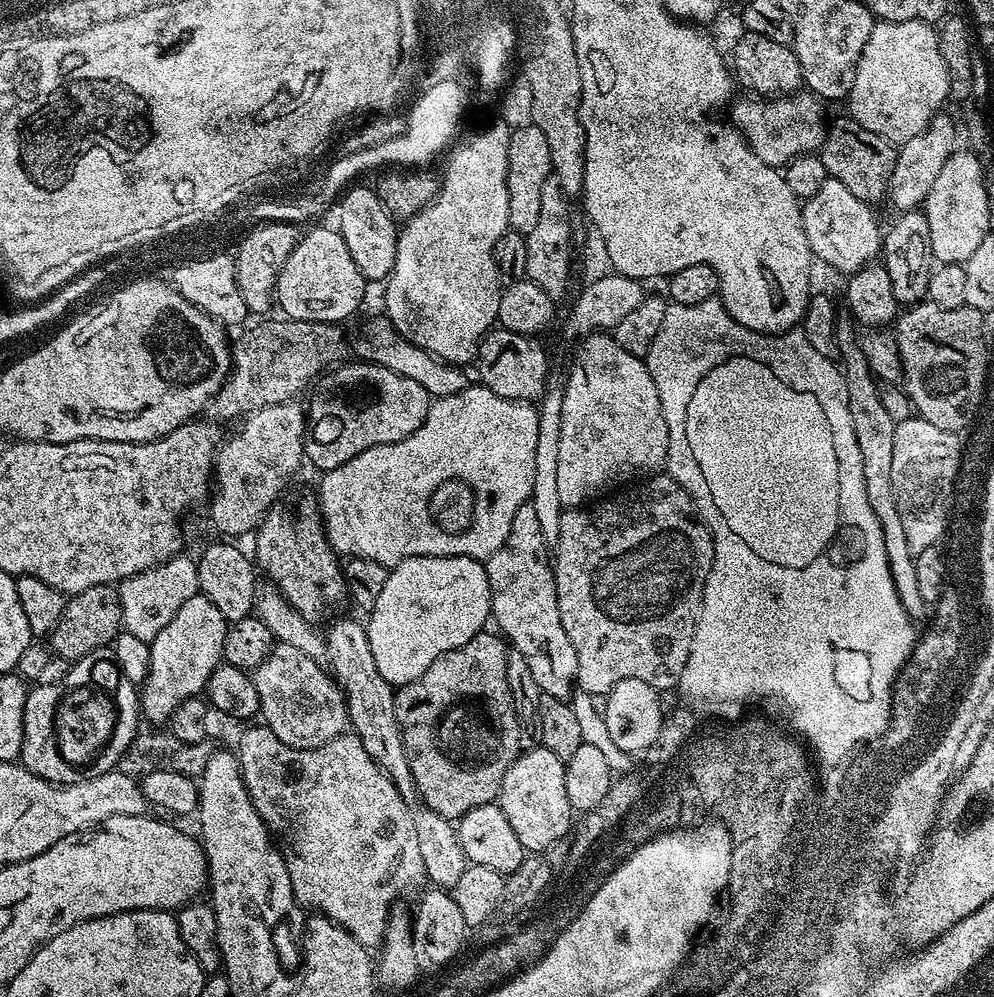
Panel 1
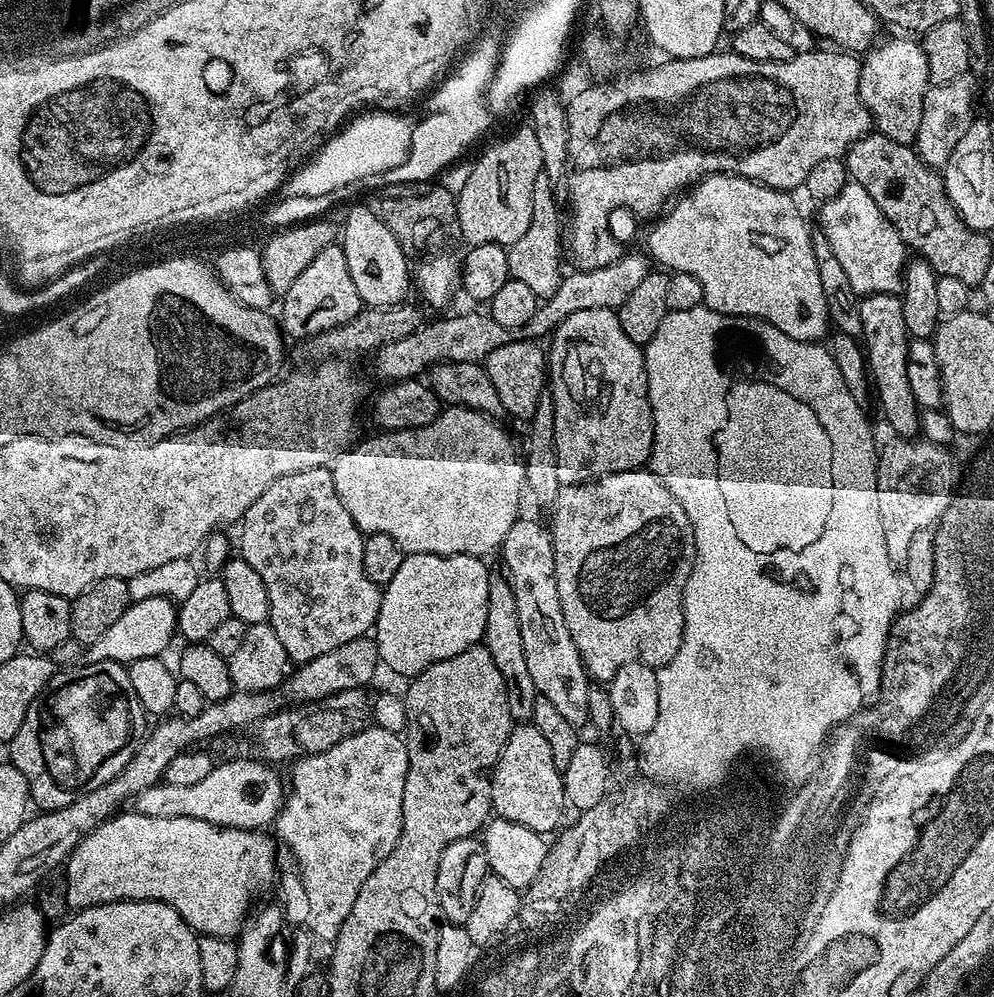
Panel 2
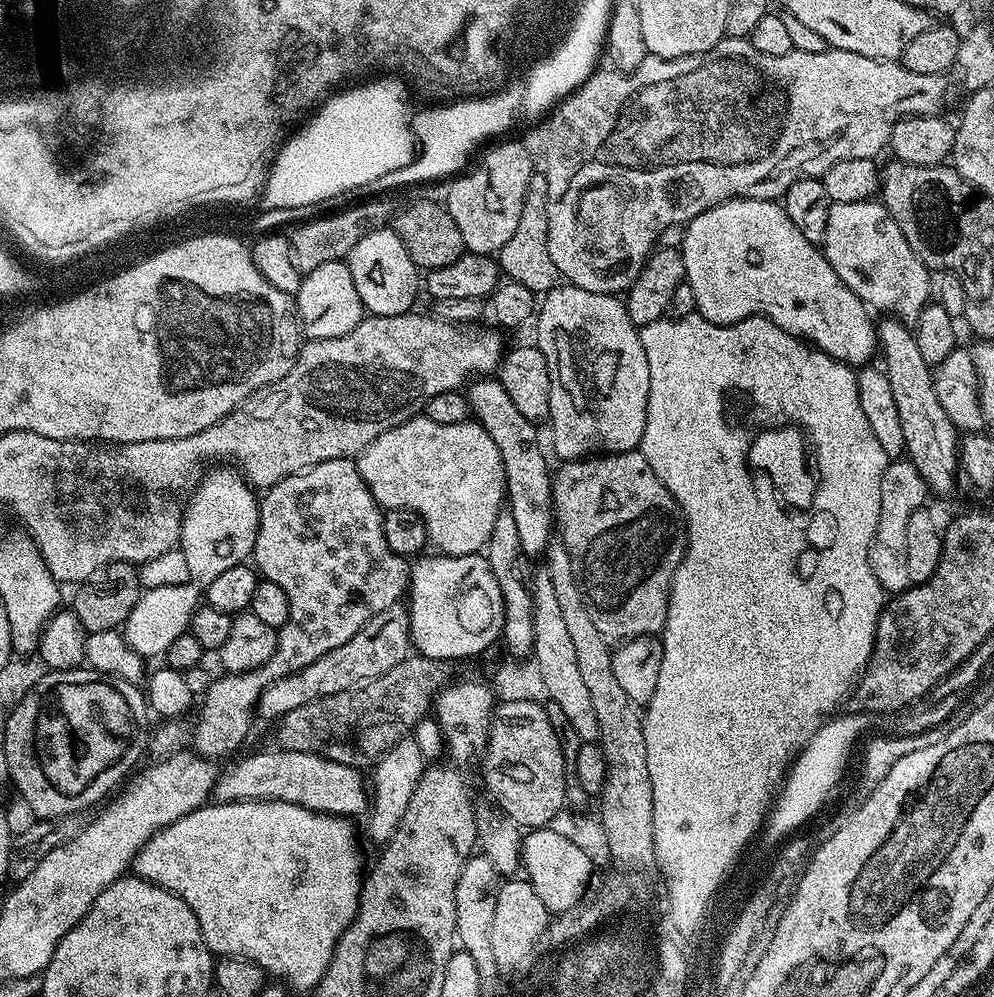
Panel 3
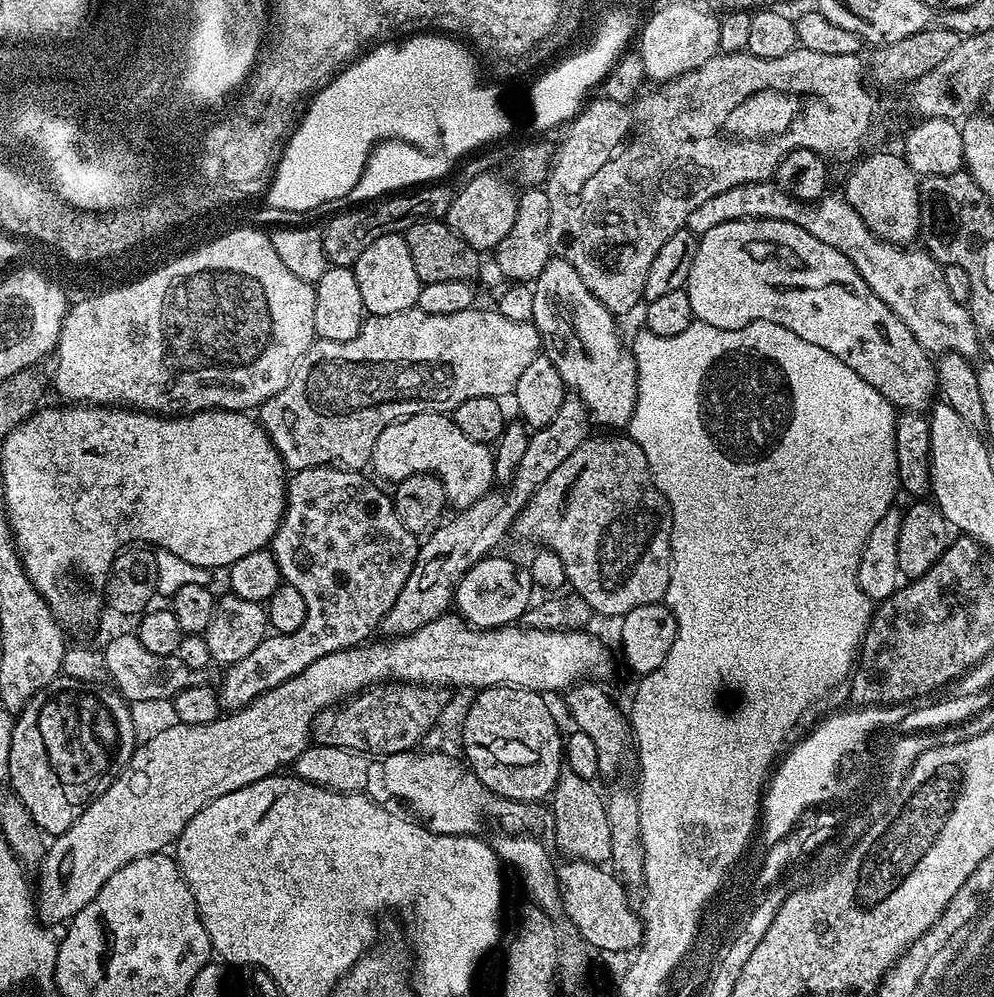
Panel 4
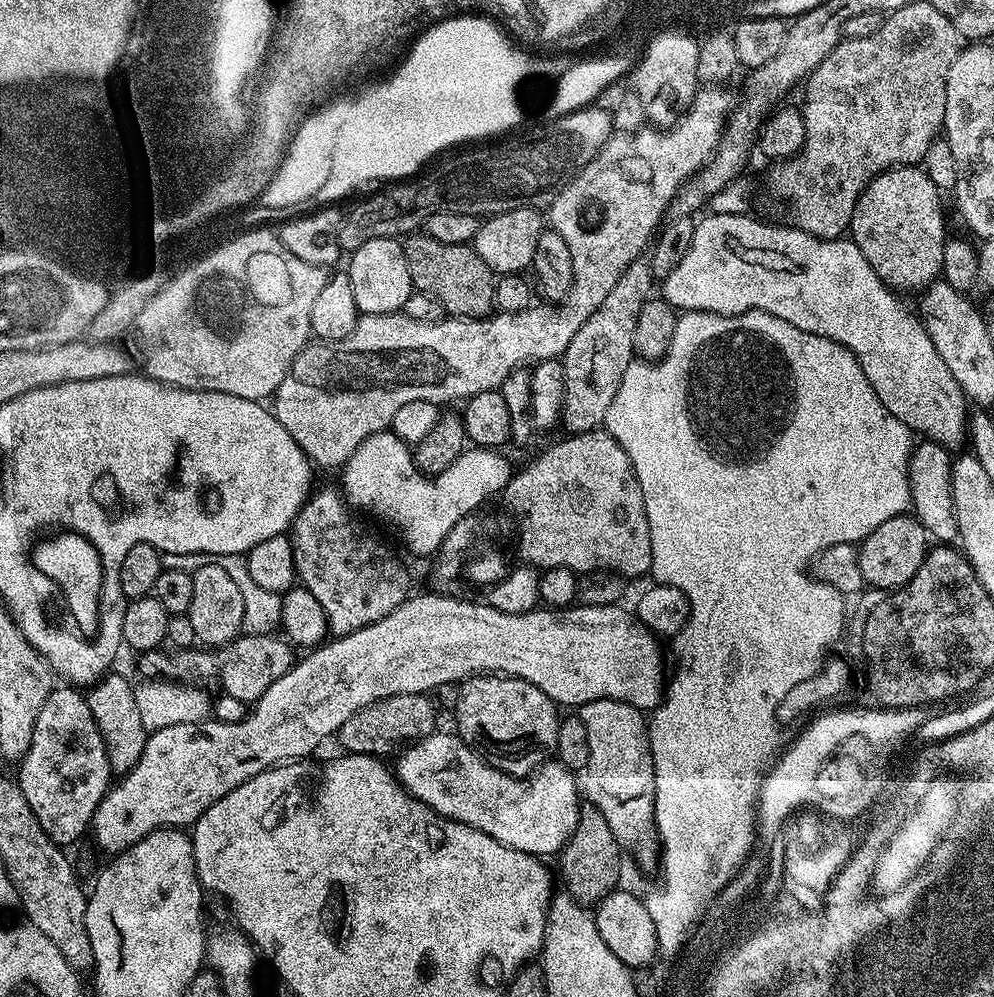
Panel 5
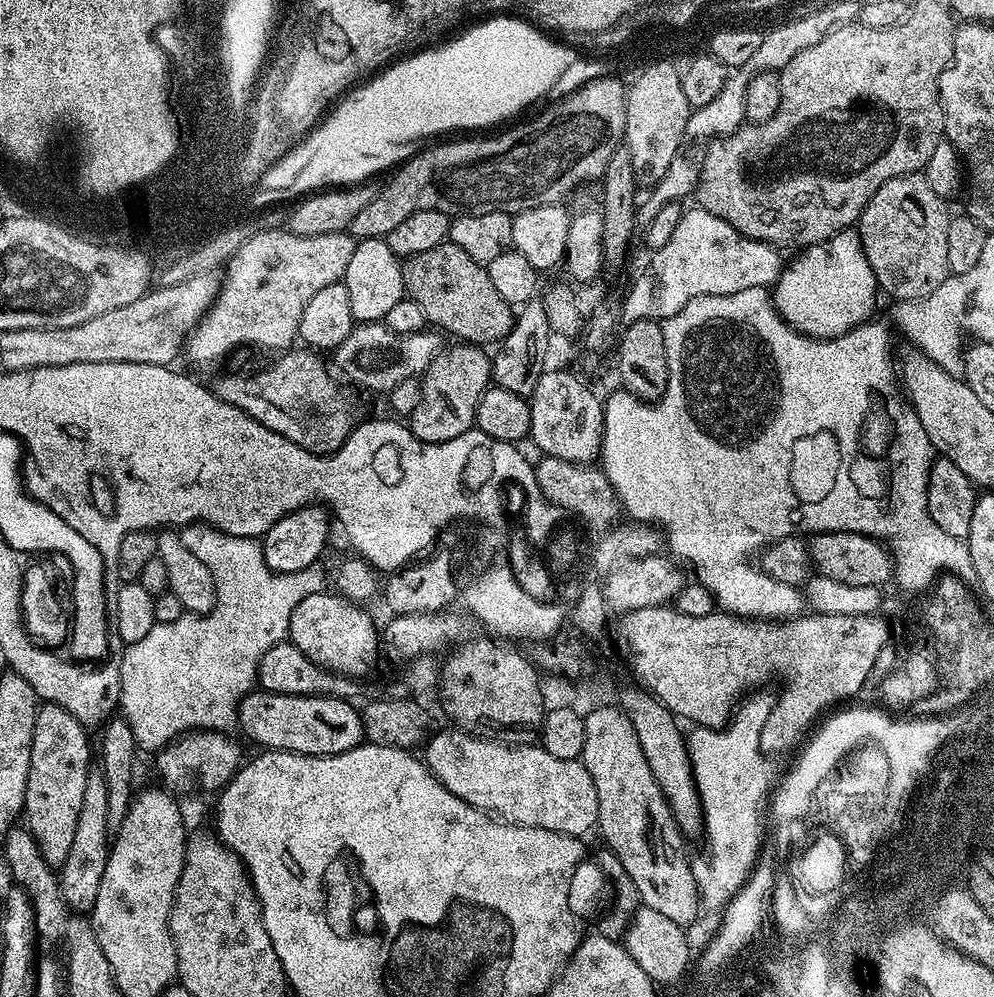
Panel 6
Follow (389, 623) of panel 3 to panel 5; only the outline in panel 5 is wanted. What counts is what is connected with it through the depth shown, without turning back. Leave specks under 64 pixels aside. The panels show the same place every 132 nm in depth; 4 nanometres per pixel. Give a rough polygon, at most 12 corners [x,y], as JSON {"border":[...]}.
{"border":[[652,261],[626,266],[562,357],[565,433],[595,432],[634,363]]}

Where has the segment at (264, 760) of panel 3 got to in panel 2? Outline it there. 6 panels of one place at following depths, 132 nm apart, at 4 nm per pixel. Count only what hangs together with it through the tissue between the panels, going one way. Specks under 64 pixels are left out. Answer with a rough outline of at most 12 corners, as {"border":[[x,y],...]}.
{"border":[[217,763],[194,786],[161,782],[134,798],[150,818],[252,831],[286,795],[275,767]]}

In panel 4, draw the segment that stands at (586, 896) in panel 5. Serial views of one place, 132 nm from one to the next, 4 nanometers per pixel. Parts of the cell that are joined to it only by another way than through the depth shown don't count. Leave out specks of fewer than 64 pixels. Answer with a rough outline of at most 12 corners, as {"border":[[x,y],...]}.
{"border":[[567,768],[550,797],[564,857],[611,856],[606,802]]}

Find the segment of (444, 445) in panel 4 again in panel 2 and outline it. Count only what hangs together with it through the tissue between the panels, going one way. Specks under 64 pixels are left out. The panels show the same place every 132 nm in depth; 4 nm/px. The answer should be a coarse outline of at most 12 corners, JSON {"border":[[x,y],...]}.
{"border":[[448,406],[330,467],[405,554],[488,558],[521,519],[499,419]]}

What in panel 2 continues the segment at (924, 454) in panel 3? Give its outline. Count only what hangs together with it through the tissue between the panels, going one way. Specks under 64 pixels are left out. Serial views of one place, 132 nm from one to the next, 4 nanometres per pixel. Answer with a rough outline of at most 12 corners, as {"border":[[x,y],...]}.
{"border":[[902,299],[860,302],[874,396],[900,438],[920,432]]}

